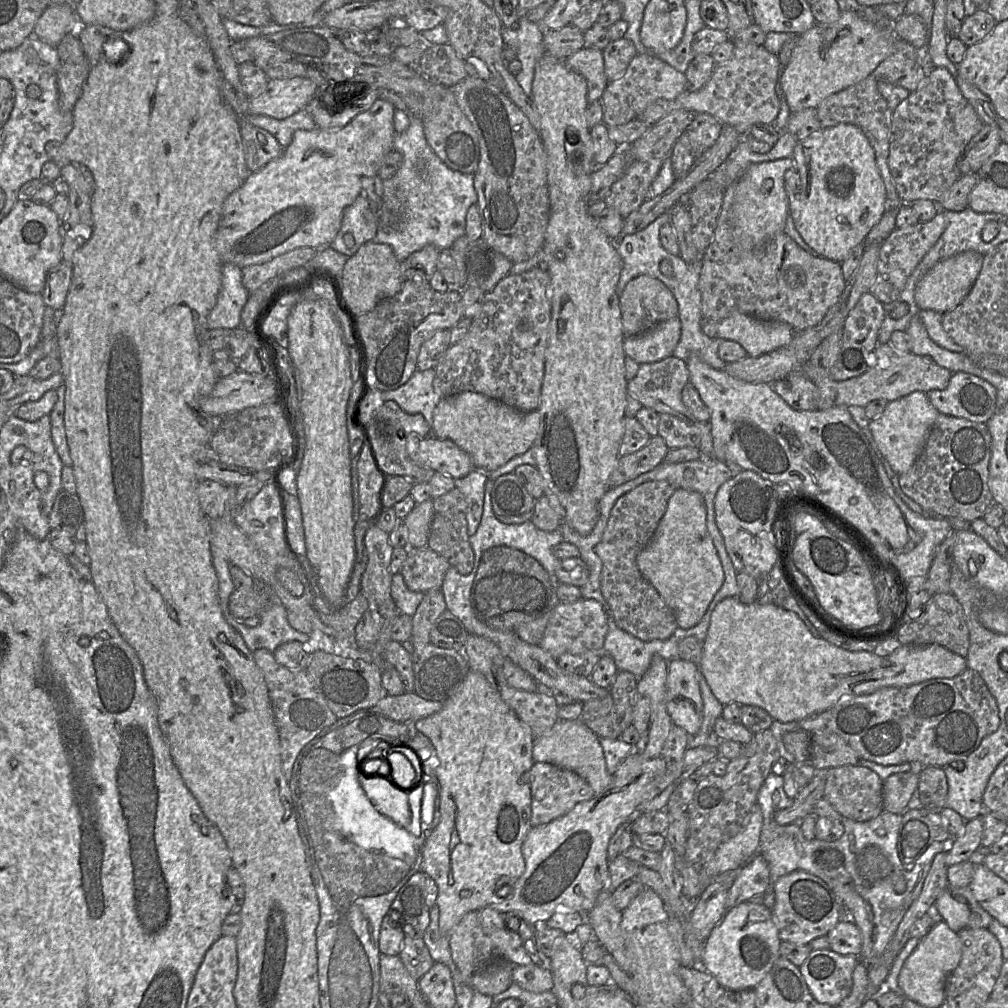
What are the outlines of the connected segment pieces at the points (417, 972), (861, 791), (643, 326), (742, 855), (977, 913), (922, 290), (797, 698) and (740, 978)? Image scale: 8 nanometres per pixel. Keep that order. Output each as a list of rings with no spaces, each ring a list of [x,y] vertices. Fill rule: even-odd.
[[[405,937],[399,957],[416,981],[426,974],[435,963],[422,938]]]
[[[842,765],[828,769],[823,798],[843,817],[856,822],[870,821],[883,809],[884,781],[871,769],[858,765]]]
[[[639,275],[629,281],[620,295],[619,303],[625,337],[639,335],[660,322],[678,316],[673,293],[663,282],[648,275]]]
[[[756,803],[741,832],[723,843],[714,856],[701,866],[704,873],[710,878],[716,878],[727,871],[740,869],[758,852],[762,824],[762,811]]]
[[[947,886],[934,906],[942,920],[956,933],[965,928],[988,928],[993,917],[974,898],[970,888]]]
[[[966,251],[937,263],[917,283],[915,301],[921,309],[945,314],[959,305],[972,289],[982,268],[984,255]]]
[[[725,598],[720,601],[711,614],[710,624],[706,638],[703,642],[702,657],[700,661],[700,673],[705,677],[712,693],[722,705],[736,703],[738,705],[754,705],[766,710],[774,720],[788,723],[799,721],[812,715],[819,714],[847,697],[867,695],[886,687],[901,687],[918,684],[931,679],[953,678],[968,668],[966,658],[953,653],[938,644],[929,645],[901,645],[892,654],[885,657],[877,656],[874,652],[851,652],[837,647],[819,636],[814,636],[807,629],[803,621],[796,613],[780,608],[774,604],[742,603],[738,598]]]
[[[745,901],[725,912],[704,943],[700,967],[731,991],[753,989],[779,956],[781,940],[772,911],[763,903]]]

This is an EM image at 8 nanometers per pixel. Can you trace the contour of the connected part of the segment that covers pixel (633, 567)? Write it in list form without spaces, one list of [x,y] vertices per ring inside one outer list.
[[[665,480],[647,481],[622,495],[613,507],[597,553],[603,563],[601,591],[616,625],[643,641],[666,640],[678,624],[657,590],[642,576],[636,558],[652,538],[663,517],[675,485]]]

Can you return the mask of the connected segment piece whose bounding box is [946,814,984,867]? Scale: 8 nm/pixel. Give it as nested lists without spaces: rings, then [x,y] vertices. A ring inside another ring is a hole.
[[[983,814],[966,821],[962,834],[951,840],[946,849],[946,865],[951,867],[970,860],[973,853],[981,846],[983,834]]]

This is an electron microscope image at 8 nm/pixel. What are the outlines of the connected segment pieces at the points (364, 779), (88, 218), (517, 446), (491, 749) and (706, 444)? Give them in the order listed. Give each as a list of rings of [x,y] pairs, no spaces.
[[[368,764],[370,769],[359,773],[359,782],[365,794],[384,816],[395,824],[406,828],[411,823],[411,809],[408,793],[384,770],[384,767]]]
[[[72,163],[61,168],[61,176],[69,186],[69,207],[60,228],[62,260],[71,264],[74,253],[92,234],[91,190],[88,181]]]
[[[474,391],[442,397],[433,411],[435,436],[453,441],[470,456],[474,469],[488,474],[532,448],[540,423],[539,409],[522,412]]]
[[[469,670],[437,713],[420,719],[416,728],[427,736],[437,755],[435,782],[439,792],[440,821],[422,848],[421,870],[438,887],[439,931],[449,936],[469,912],[485,908],[492,896],[509,895],[525,871],[523,841],[531,829],[530,770],[534,764],[534,735],[480,673]]]
[[[671,355],[657,362],[639,364],[639,370],[636,376],[628,382],[627,390],[642,406],[651,408],[658,414],[666,413],[676,416],[690,425],[691,429],[694,429],[700,437],[701,457],[715,459],[710,420],[709,422],[696,421],[682,401],[682,390],[688,382],[689,371],[686,361]]]

